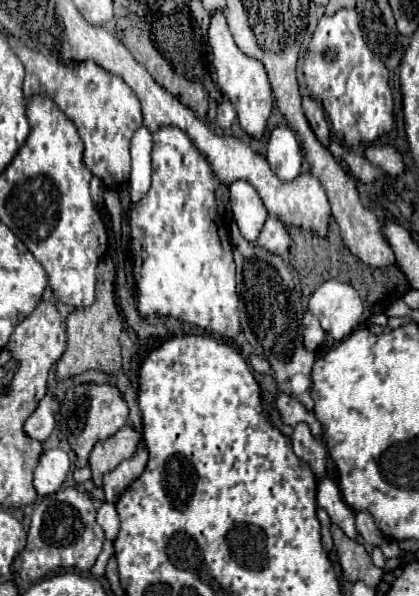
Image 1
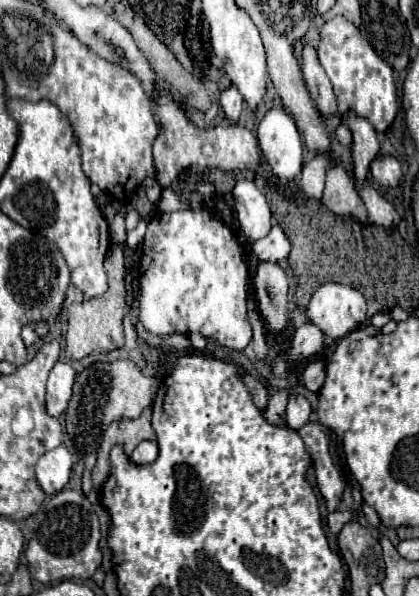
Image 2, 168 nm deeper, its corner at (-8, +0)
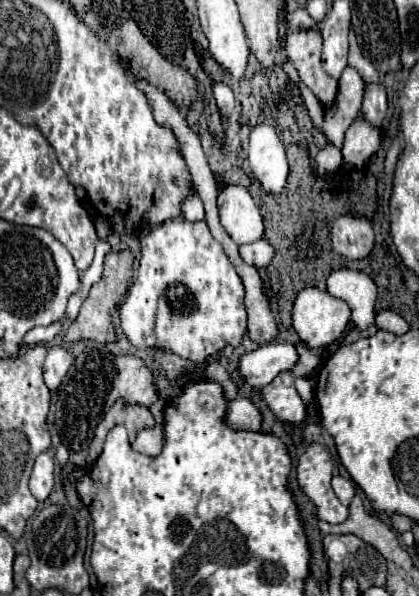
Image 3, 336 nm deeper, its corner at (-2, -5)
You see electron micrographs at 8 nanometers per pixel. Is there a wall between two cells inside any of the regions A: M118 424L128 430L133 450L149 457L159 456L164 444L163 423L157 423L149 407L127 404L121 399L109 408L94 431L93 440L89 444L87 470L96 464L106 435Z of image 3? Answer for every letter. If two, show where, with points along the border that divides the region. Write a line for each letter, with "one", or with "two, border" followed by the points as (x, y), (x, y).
A: two, border (156, 422), (152, 427), (143, 428), (136, 435), (133, 443)

